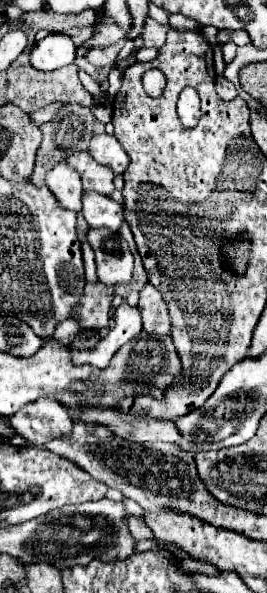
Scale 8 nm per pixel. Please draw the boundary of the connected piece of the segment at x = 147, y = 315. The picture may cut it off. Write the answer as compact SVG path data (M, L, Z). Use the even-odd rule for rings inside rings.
M148 284L148 292L140 292L138 310L142 314L146 332L156 336L170 334L170 318L168 318L166 302L162 300L160 292L152 284Z

